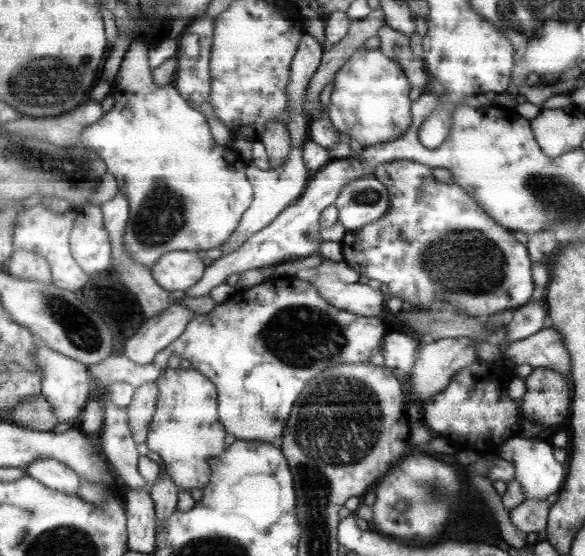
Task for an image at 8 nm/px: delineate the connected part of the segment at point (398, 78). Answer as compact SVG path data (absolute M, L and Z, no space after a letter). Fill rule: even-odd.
M360 46L336 73L328 108L331 122L339 133L356 139L362 148L392 142L410 125L410 84L397 60L379 48L366 50Z

